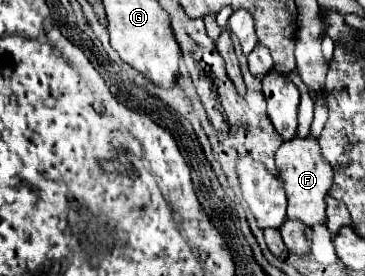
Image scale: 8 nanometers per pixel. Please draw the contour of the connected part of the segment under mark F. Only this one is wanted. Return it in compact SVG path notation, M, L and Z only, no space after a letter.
M309 135L305 139L293 137L293 139L285 141L279 147L275 161L277 161L277 167L281 169L281 179L285 183L285 191L287 191L287 199L289 199L287 215L291 219L303 221L309 227L323 223L325 221L325 197L327 197L329 185L333 181L333 169L321 157L321 147L319 147L317 139L313 135Z

